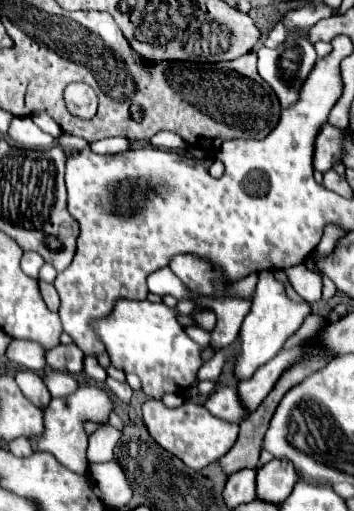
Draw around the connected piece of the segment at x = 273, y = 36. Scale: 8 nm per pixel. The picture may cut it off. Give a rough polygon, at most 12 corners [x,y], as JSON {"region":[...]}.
{"region":[[276,24],[268,34],[264,46],[276,48],[286,38],[286,28]]}

